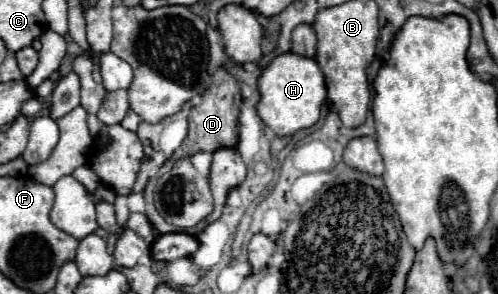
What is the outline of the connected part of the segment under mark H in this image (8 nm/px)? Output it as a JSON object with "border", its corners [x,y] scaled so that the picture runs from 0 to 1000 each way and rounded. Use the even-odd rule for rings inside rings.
{"border":[[[590,173],[562,180],[550,194],[538,228],[518,262],[518,316],[522,344],[514,357],[522,405],[554,452],[554,459],[582,459],[598,439],[627,432],[643,398],[643,357],[655,337],[651,255],[627,194],[598,187]]]}

